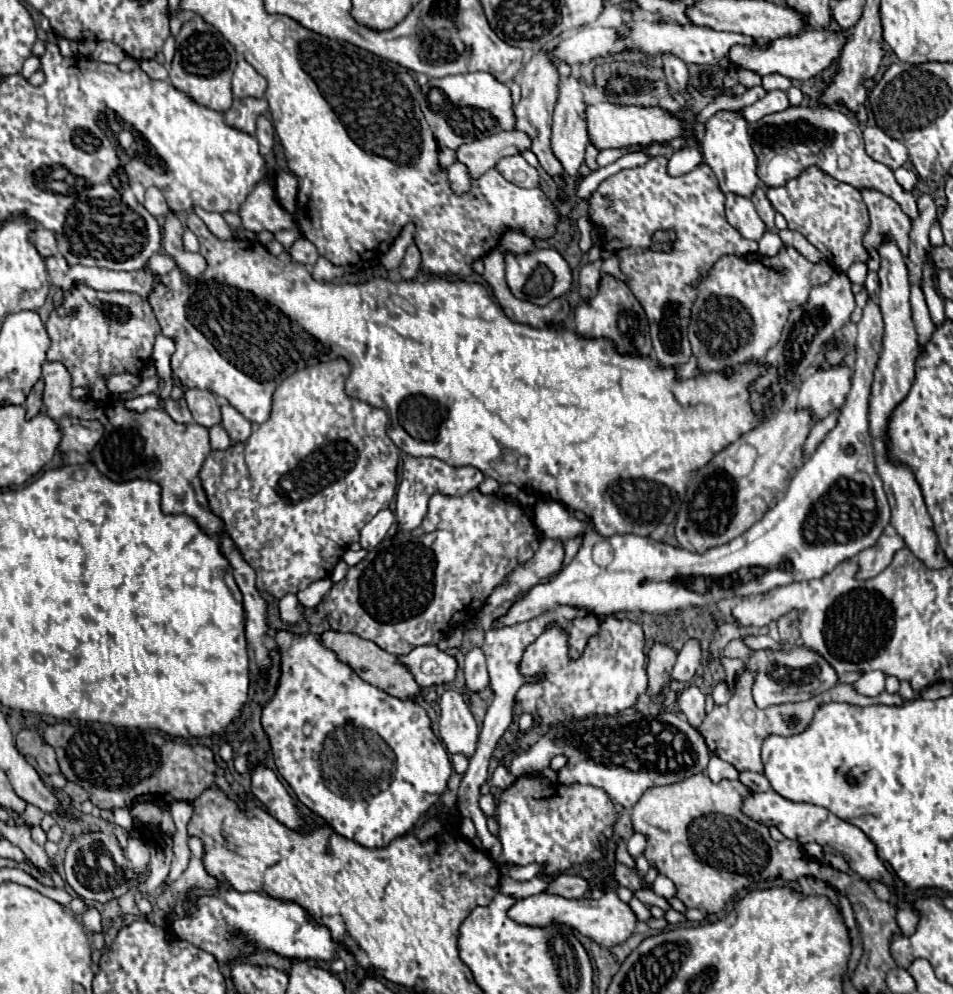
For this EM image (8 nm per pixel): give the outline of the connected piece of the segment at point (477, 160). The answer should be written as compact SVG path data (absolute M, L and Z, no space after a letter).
M498 133L494 137L484 137L480 141L460 145L456 149L456 161L466 165L470 177L476 179L492 169L502 157L510 153L522 153L524 149L530 149L530 137L526 137L526 133Z

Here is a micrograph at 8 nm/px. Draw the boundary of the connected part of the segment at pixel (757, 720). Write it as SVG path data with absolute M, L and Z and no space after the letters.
M744 669L742 675L736 681L732 699L726 705L714 707L706 715L706 719L704 719L704 723L700 725L698 731L706 739L706 745L708 745L712 755L718 755L720 759L732 763L738 771L754 771L754 773L764 773L764 767L760 763L762 741L770 733L778 733L778 735L788 737L790 733L798 733L798 729L806 729L806 725L810 723L810 717L814 715L814 709L818 705L822 705L822 701L846 701L846 703L862 705L862 707L864 705L878 705L878 703L898 705L898 701L902 701L900 693L882 691L878 697L866 697L866 695L860 695L852 685L838 683L836 687L832 687L832 689L828 689L820 695L814 695L812 699L802 701L802 703L784 703L784 705L772 705L768 709L758 709L754 705L754 699L752 699L752 683L754 683L754 673Z

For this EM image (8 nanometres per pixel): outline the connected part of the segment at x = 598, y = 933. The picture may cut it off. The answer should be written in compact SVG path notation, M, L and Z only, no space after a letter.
M608 889L598 901L594 901L594 899L564 899L560 895L550 895L550 893L532 895L532 897L520 899L518 905L514 905L510 909L510 917L514 917L514 921L524 923L524 925L550 925L550 923L558 921L558 923L578 929L582 935L590 937L592 941L596 941L602 947L614 947L614 945L624 943L634 933L636 923L638 923L630 905L620 901L614 889Z

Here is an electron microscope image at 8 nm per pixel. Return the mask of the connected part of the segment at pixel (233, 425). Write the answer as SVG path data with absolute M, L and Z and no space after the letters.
M226 401L222 403L222 425L228 431L232 441L244 443L250 437L250 431L252 431L252 423Z

